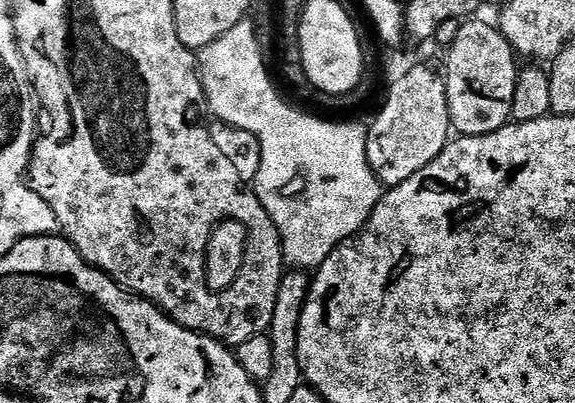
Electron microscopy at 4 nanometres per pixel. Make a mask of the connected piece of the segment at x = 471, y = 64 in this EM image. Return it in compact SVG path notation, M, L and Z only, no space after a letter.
M479 17L460 22L459 32L451 47L446 48L447 100L452 128L460 136L484 135L512 122L513 93L521 70L515 50L500 33L498 26L482 23Z

